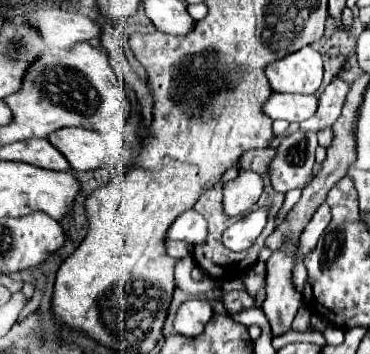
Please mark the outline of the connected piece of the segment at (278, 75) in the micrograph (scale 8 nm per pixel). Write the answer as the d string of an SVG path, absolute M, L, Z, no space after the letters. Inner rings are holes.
M310 46L266 66L266 78L274 92L314 94L322 82L322 56Z

